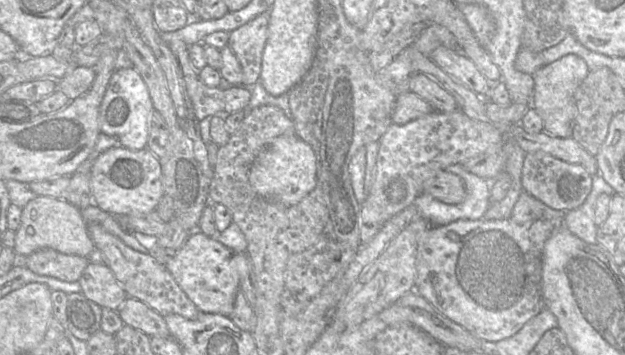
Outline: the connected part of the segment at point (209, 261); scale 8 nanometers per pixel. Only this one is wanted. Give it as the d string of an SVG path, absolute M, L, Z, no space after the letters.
M198 231L191 233L185 244L161 264L201 312L226 316L232 313L241 278L249 270L245 252L236 252L218 239Z

